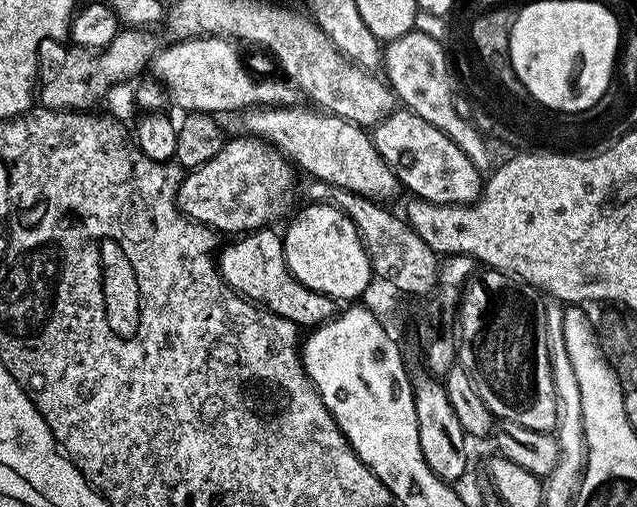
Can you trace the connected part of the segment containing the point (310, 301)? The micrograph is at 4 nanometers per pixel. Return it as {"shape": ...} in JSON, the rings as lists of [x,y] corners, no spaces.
{"shape":[[[258,229],[246,234],[230,251],[222,250],[219,255],[219,270],[228,286],[238,295],[260,305],[266,312],[279,319],[288,319],[298,328],[316,328],[334,318],[334,300],[328,295],[307,289],[297,280],[292,270],[285,268],[285,247],[273,229]]]}

